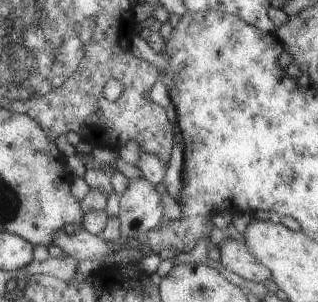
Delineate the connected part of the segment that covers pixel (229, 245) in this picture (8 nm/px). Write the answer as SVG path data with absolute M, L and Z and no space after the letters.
M228 238L222 240L217 246L221 265L232 270L240 278L260 283L271 278L271 272L253 258L242 241Z

